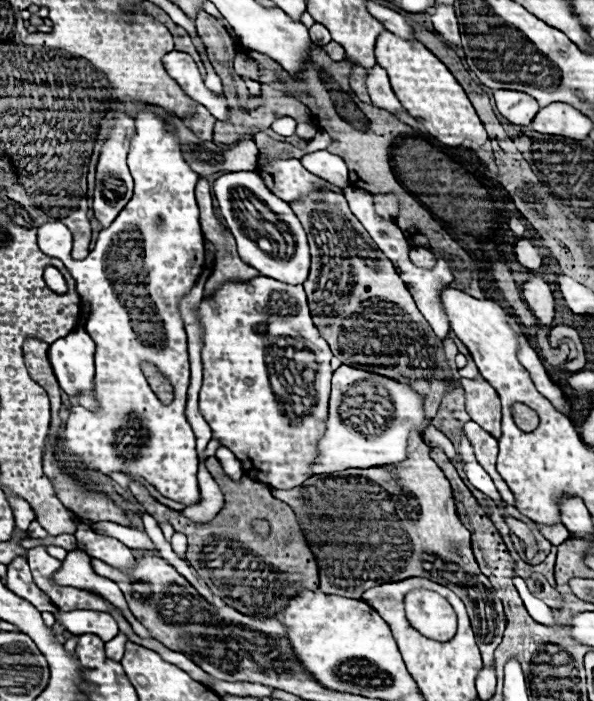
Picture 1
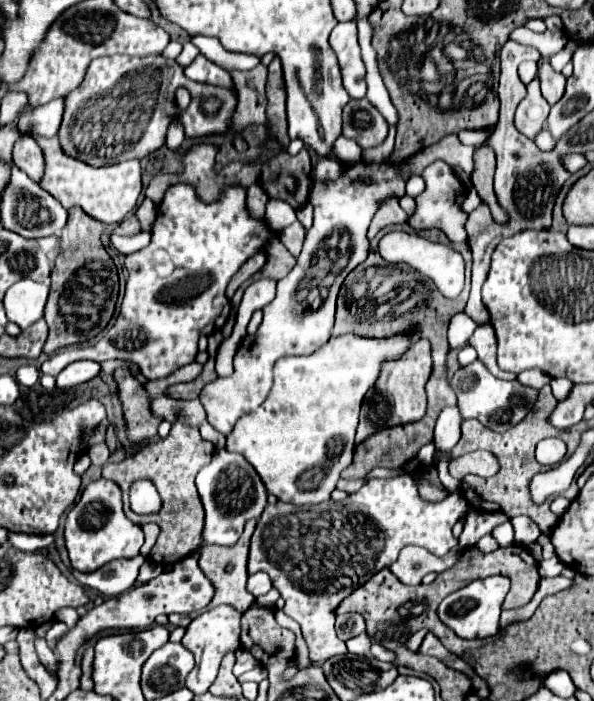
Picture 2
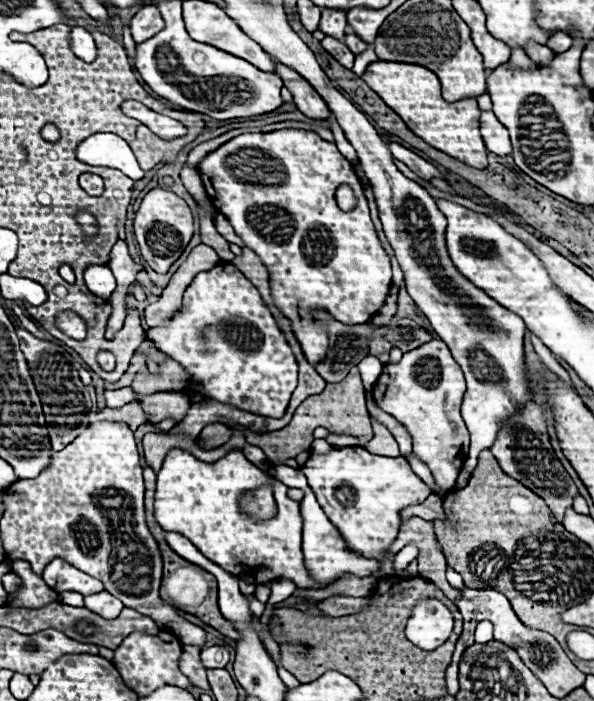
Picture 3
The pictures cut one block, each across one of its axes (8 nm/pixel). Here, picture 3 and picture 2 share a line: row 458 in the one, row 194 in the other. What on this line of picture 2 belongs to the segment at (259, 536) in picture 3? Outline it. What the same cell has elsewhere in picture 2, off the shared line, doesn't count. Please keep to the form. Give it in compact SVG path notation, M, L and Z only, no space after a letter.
M192 184L170 186L158 206L158 218L152 228L150 246L146 246L142 252L126 256L126 296L116 322L104 330L102 340L96 346L88 350L64 348L52 354L48 360L44 360L42 372L58 376L60 370L74 360L104 362L110 358L120 358L136 362L150 380L156 380L166 378L178 368L194 362L198 354L198 338L202 334L212 334L214 330L220 330L230 316L230 302L226 298L226 286L230 278L240 270L246 260L262 252L274 236L276 232L268 226L266 220L250 216L250 210L246 208L246 188L228 186L218 200L206 204L196 198Z

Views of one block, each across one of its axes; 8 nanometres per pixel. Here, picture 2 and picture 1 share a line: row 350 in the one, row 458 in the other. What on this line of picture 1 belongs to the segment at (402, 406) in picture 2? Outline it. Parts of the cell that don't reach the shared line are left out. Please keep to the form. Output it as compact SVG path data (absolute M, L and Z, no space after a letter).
M410 432L406 462L388 466L318 474L298 488L271 492L294 510L318 562L322 592L360 598L370 588L370 584L362 584L366 580L398 582L402 578L430 578L462 598L482 660L492 662L504 632L502 604L474 560L470 532L458 518L450 482L432 462L430 448L416 432Z

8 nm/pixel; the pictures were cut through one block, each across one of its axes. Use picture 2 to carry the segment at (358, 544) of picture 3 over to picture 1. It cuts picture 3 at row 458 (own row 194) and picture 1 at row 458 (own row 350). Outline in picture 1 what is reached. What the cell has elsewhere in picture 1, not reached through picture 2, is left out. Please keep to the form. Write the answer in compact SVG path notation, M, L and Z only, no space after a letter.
M252 278L250 282L226 282L226 286L220 286L210 298L204 298L196 310L196 318L200 320L200 326L204 328L202 336L202 366L204 366L204 382L200 390L200 412L204 420L210 424L214 438L230 448L234 456L240 460L244 474L256 482L266 484L270 490L288 490L294 486L300 486L306 478L312 476L310 466L316 458L316 444L318 438L326 430L326 418L328 418L328 396L330 396L330 378L332 378L332 352L326 344L326 340L318 334L318 328L312 322L306 292L302 286L290 286L284 282L274 282L272 278Z

